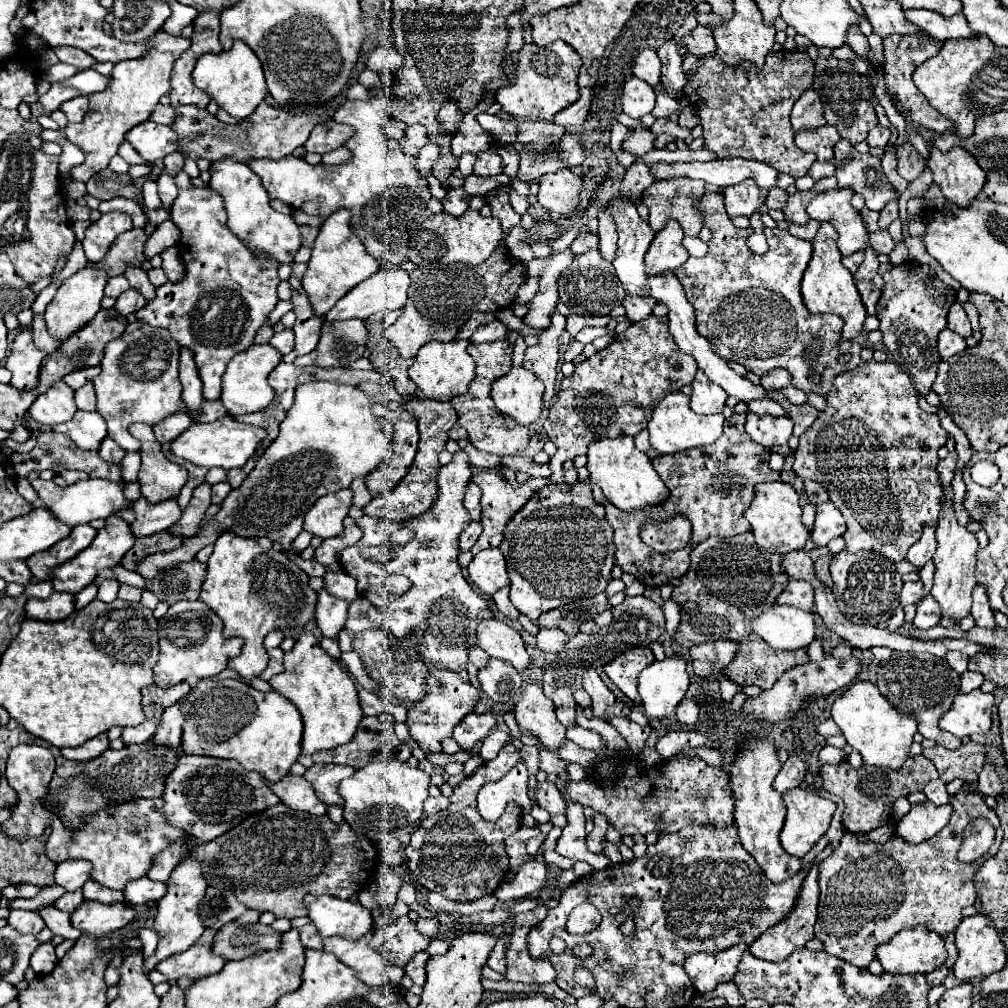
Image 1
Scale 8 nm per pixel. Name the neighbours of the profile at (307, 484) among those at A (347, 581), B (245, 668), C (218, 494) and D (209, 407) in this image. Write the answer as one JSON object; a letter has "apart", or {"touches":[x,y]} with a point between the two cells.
{"A":"apart","B":{"touches":[236,533]},"C":{"touches":[226,496]},"D":"apart"}

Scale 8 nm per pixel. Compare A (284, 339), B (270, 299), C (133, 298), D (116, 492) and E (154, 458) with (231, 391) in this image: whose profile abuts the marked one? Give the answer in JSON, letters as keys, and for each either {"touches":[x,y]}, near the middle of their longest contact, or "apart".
{"A":{"touches":[276,349]},"B":{"touches":[226,368]},"C":"apart","D":"apart","E":"apart"}

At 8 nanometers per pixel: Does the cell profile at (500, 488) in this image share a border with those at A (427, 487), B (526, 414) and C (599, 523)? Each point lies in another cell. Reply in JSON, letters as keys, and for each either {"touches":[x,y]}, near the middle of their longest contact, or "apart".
{"A":"apart","B":"apart","C":{"touches":[511,519]}}

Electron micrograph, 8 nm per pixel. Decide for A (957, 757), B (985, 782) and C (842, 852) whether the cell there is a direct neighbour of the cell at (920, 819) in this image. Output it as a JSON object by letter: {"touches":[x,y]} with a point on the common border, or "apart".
{"A":"apart","B":"apart","C":{"touches":[932,836]}}

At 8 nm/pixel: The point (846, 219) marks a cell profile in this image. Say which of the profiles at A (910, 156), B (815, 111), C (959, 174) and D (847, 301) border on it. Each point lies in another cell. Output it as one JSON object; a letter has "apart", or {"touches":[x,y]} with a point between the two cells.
{"A":"apart","B":"apart","C":"apart","D":{"touches":[837,235]}}

